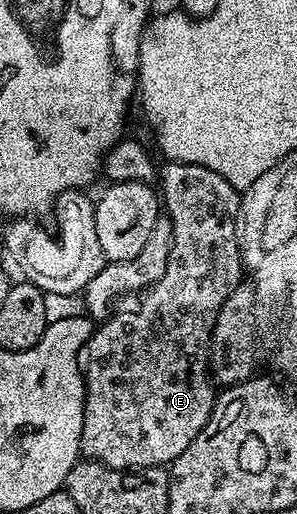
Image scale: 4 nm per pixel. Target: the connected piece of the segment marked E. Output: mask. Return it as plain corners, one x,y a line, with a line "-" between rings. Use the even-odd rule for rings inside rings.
171,160
163,163
158,174
159,189
162,191
162,206
166,211
167,218
172,222
172,247
170,248
170,260
166,260
166,272
162,280
155,282
143,291
140,307
137,310
124,310
121,314
113,316
109,322
104,322
93,329
88,337
88,342
82,351
82,373
84,376
84,419
82,420
82,440
80,441
80,452
85,459
93,462
101,462
115,470
145,470
147,466
167,467
175,462
186,448
202,432
202,428
210,420
212,407
216,405
218,397
217,387
210,377
210,363
208,360
208,349
212,343
212,333
218,320
218,312
222,304
226,304
226,296
234,292
236,286
242,282
242,263
240,260
240,238
236,234
236,217
240,214
241,191
234,189
229,182
222,180
218,172
214,172
205,166
198,164
186,164
185,162
173,162

